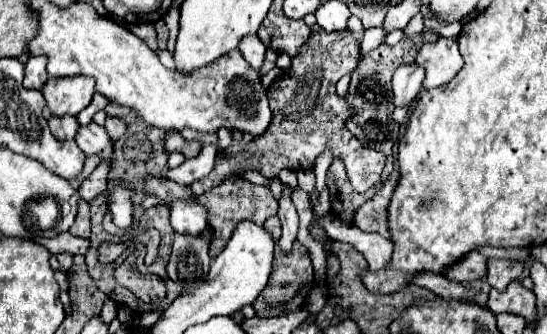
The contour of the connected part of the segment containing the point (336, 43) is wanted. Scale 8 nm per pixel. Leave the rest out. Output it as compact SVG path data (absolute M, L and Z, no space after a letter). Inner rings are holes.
M320 29L318 33L312 33L308 43L302 47L302 51L292 59L292 67L286 73L280 73L280 77L268 87L270 107L274 111L268 131L256 139L240 131L232 131L232 145L226 149L224 159L216 161L208 177L198 179L190 185L194 195L206 193L214 185L220 185L224 179L230 177L242 179L240 173L244 171L232 171L232 169L252 169L268 179L278 177L282 169L292 169L292 171L312 169L314 159L326 147L334 151L334 157L344 161L354 191L364 193L370 187L378 185L382 169L386 165L384 153L364 147L360 141L354 141L352 133L344 129L344 119L350 117L354 111L346 105L344 99L336 97L338 79L348 75L356 67L358 59L360 59L358 41L352 37L350 31L326 33L324 29ZM240 151L248 151L252 155L246 155L244 163L236 163L234 155Z

